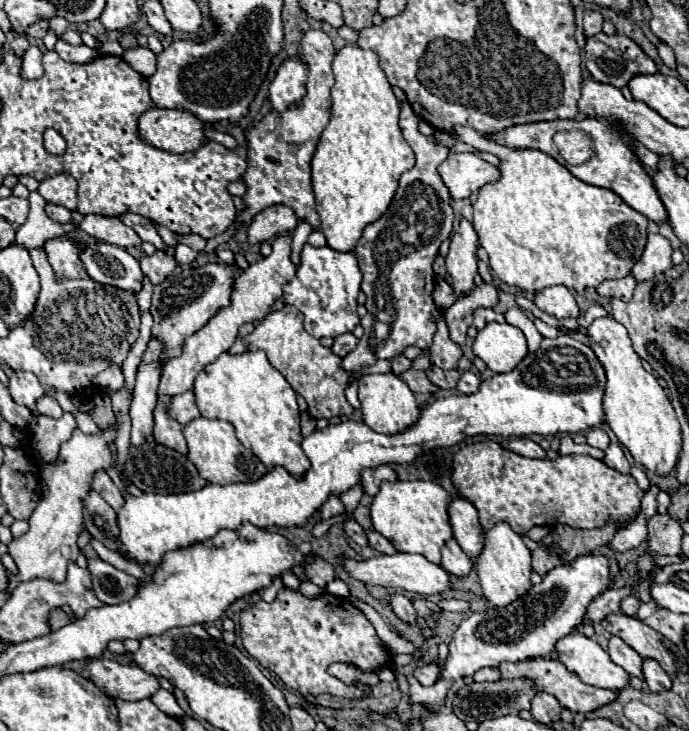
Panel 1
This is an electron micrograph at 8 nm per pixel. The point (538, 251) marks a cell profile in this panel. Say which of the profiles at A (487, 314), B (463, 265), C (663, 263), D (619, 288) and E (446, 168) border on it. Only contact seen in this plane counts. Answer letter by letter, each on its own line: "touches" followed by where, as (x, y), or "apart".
A: apart
B: touches (476, 234)
C: touches (641, 255)
D: touches (612, 279)
E: touches (492, 182)

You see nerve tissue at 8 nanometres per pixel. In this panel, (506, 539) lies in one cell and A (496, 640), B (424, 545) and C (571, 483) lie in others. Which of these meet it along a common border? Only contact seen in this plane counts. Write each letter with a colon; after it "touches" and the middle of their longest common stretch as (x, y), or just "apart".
A: touches (513, 601)
B: apart
C: touches (509, 526)

